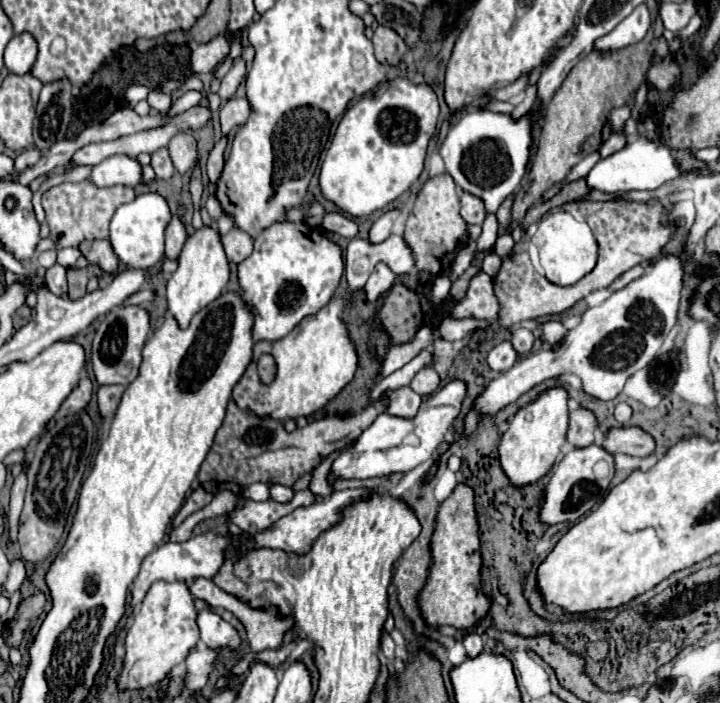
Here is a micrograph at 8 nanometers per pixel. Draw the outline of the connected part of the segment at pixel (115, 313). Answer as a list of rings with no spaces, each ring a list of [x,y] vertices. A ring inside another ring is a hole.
[[[116,307],[104,315],[96,325],[96,335],[92,341],[92,367],[98,385],[124,385],[128,387],[140,373],[142,347],[150,331],[150,317],[142,307]]]

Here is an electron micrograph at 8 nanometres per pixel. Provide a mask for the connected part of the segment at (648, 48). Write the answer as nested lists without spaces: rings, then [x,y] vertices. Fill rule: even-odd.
[[[648,33],[646,41],[640,41],[618,51],[608,53],[592,51],[568,73],[562,87],[556,91],[556,95],[546,107],[542,119],[542,133],[538,139],[538,151],[528,177],[522,181],[520,191],[514,197],[512,219],[524,219],[526,211],[534,203],[538,203],[550,187],[562,183],[570,169],[584,155],[588,155],[588,151],[592,151],[590,147],[596,147],[596,143],[600,145],[598,139],[608,113],[614,107],[626,105],[632,99],[634,91],[644,81],[646,69],[650,67],[652,51],[662,51],[664,47],[666,47],[664,41],[654,41],[654,35]]]

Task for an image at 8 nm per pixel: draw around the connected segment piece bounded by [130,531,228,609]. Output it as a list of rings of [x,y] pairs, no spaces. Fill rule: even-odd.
[[[208,531],[208,533],[200,535],[200,537],[194,537],[190,541],[184,541],[184,543],[166,543],[166,545],[158,547],[156,551],[152,551],[142,561],[140,573],[134,579],[134,583],[132,583],[130,607],[134,609],[136,605],[142,603],[146,591],[150,589],[150,585],[154,581],[160,581],[162,579],[162,581],[186,581],[186,583],[190,583],[196,577],[212,579],[216,575],[216,571],[220,569],[220,565],[222,565],[226,547],[228,547],[228,539],[222,537],[222,535],[218,535],[218,533],[214,533],[214,531]]]

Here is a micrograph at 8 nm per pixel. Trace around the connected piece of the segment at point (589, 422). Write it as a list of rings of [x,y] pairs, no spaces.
[[[576,409],[570,413],[568,443],[574,447],[588,447],[594,443],[596,417],[588,409]]]

